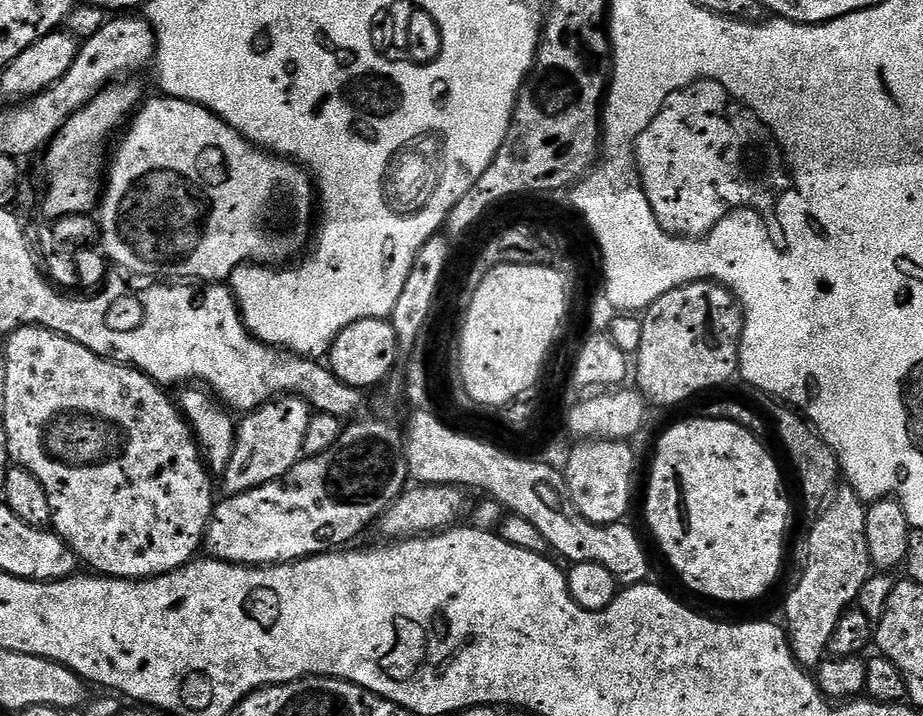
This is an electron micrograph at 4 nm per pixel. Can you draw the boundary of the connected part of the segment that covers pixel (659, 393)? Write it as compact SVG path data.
M696 280L662 294L642 316L642 346L634 354L635 387L649 405L672 408L699 392L720 388L740 367L744 312L724 285Z

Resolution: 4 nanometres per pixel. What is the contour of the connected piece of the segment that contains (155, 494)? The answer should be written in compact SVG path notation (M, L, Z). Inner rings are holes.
M26 324L22 328L15 328L12 332L7 333L4 344L4 356L2 362L6 366L6 438L10 442L10 454L12 455L12 464L30 470L30 474L34 474L34 478L38 478L38 482L42 482L42 490L46 490L46 498L50 498L50 510L52 511L51 527L56 535L61 536L66 543L72 547L77 561L89 564L93 573L101 576L115 576L118 580L147 580L150 576L161 576L167 572L173 572L190 563L197 555L196 552L201 551L202 541L205 539L208 530L208 520L212 517L212 509L214 507L214 499L212 500L212 480L209 469L206 467L205 457L202 455L202 449L197 441L196 434L192 430L192 425L188 423L184 413L180 411L180 405L175 399L171 400L167 396L165 389L157 384L152 377L146 373L140 372L137 368L126 364L118 364L114 360L108 360L104 356L94 354L86 346L82 346L78 342L74 342L70 338L66 338L57 332L51 332L48 328L39 328L36 324Z

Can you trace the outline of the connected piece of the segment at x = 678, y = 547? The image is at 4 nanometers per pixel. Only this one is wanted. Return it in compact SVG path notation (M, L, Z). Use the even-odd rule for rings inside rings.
M684 420L673 428L668 428L656 444L656 457L652 460L652 477L648 480L648 501L644 512L648 515L648 528L654 539L660 543L668 564L680 575L680 580L692 592L700 596L709 596L712 600L725 600L728 604L744 604L747 600L756 600L772 588L772 583L780 576L780 563L784 560L784 535L788 532L788 500L784 497L784 480L780 477L780 468L776 460L764 449L765 441L753 432L746 431L729 420Z

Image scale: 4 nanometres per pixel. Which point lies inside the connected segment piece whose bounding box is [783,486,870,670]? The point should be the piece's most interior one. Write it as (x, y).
(838, 563)

